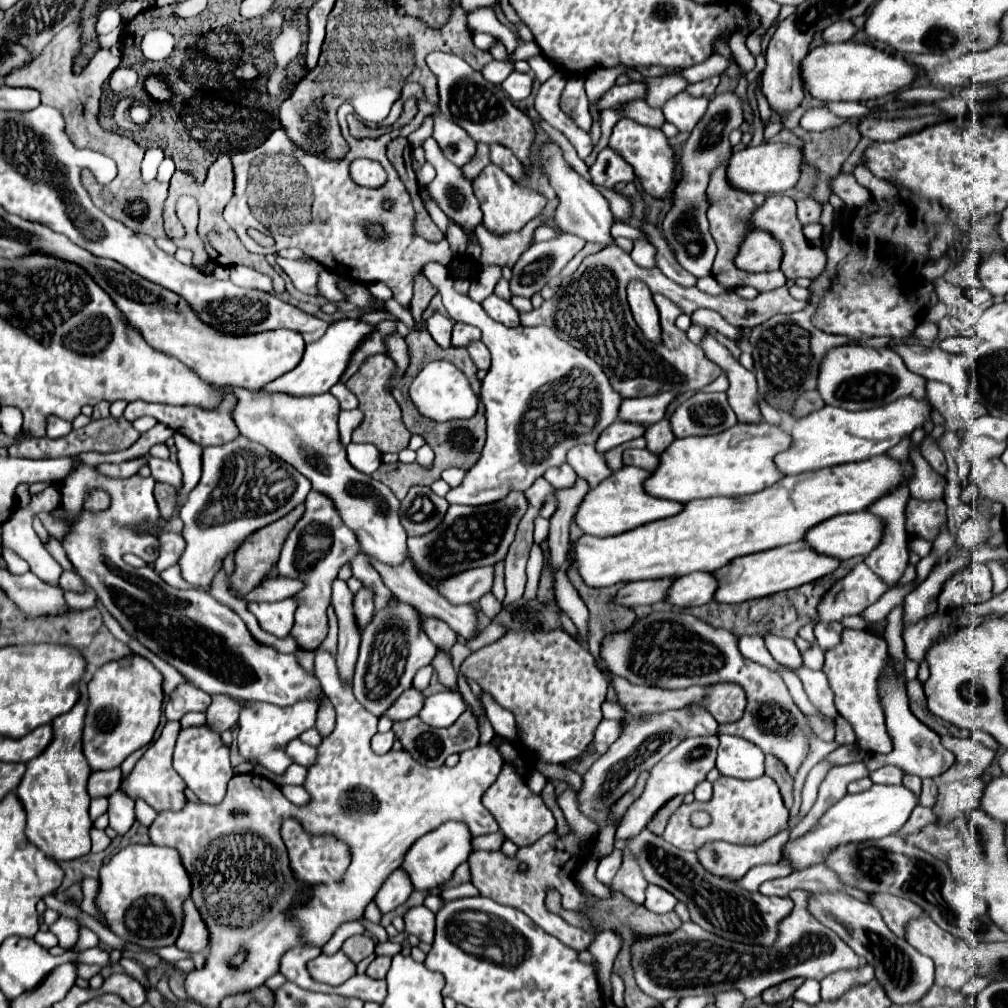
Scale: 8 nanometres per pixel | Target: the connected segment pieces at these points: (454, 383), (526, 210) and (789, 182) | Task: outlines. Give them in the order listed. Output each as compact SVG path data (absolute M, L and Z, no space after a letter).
M449 362L426 364L418 374L418 378L410 384L410 398L416 410L420 412L420 416L436 422L452 420L452 418L470 418L472 414L476 414L476 404L478 404L478 396L473 393L464 374Z
M488 164L480 172L480 176L474 180L474 194L480 200L480 208L482 208L482 214L484 214L482 226L488 228L496 236L520 230L524 224L534 220L546 206L546 198L540 192L536 192L532 188L526 188L524 184L512 180L496 164Z
M768 142L760 144L756 148L748 146L744 150L736 150L728 164L728 180L734 188L744 192L760 192L760 194L780 194L796 186L800 178L800 166L802 166L802 150L798 146L786 144L786 142Z

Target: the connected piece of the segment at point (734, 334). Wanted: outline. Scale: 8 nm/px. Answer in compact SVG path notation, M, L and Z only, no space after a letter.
M698 310L698 312L692 314L692 320L694 320L696 324L700 324L700 326L714 328L716 332L720 332L722 336L726 336L726 338L732 340L732 342L736 342L736 338L740 336L740 330L738 330L736 326L728 324L728 322L720 316L720 312L716 312L716 310Z

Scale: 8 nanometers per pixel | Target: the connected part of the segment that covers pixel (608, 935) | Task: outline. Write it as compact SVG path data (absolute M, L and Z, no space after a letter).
M602 932L590 946L590 952L598 960L598 982L602 984L600 988L606 1000L612 996L610 976L612 976L612 966L614 966L614 960L620 948L622 948L622 938L616 932Z

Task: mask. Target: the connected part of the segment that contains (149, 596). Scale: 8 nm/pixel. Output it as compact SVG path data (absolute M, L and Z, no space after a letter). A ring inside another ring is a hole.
M78 464L62 481L62 508L78 516L76 522L68 524L70 534L64 538L64 550L78 576L96 592L108 612L130 636L170 662L188 682L200 686L200 690L278 706L292 706L300 700L314 700L322 706L324 692L318 678L304 670L294 654L280 654L268 646L260 646L234 610L220 604L208 592L172 588L154 570L138 570L122 560L126 552L140 558L158 556L156 536L138 534L152 528L160 518L152 490L152 476L142 478L134 474L130 478L110 478L86 464ZM92 488L102 488L110 494L112 504L108 510L100 514L82 510L84 498Z

